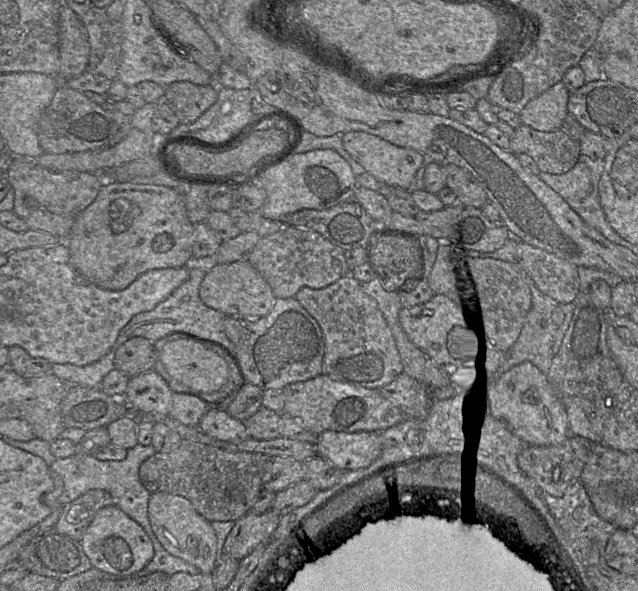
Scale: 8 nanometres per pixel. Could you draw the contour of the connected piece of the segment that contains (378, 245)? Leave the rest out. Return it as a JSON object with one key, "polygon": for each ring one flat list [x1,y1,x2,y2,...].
{"polygon":[[389,235,381,236,371,248,371,259,378,266,378,271,394,279,396,284,403,284,408,278,418,276,423,272,423,254,418,240]]}

